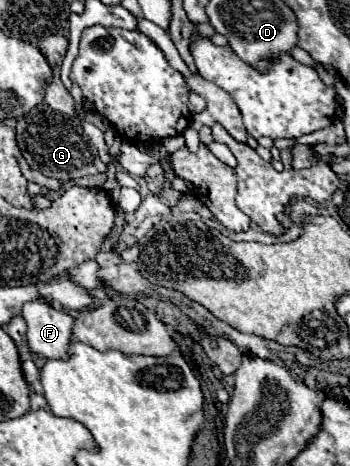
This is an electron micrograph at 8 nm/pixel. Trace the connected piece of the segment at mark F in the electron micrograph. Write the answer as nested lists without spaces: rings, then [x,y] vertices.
[[[24,303],[22,317],[28,323],[26,341],[32,353],[44,359],[68,359],[74,317],[46,303]]]

